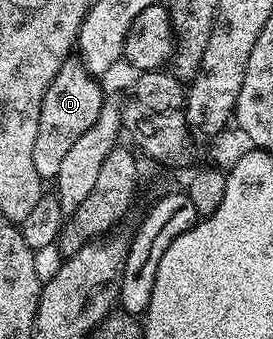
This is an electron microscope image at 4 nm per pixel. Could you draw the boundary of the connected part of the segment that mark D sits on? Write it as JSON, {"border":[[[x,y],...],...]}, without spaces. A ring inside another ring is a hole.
{"border":[[[78,58],[67,60],[64,66],[60,66],[56,78],[52,78],[40,110],[40,126],[34,151],[36,174],[40,174],[43,181],[53,181],[60,174],[60,165],[64,163],[68,149],[75,144],[76,138],[80,138],[80,134],[84,134],[84,130],[91,128],[96,118],[100,118],[104,93],[98,84],[101,83]]]}

